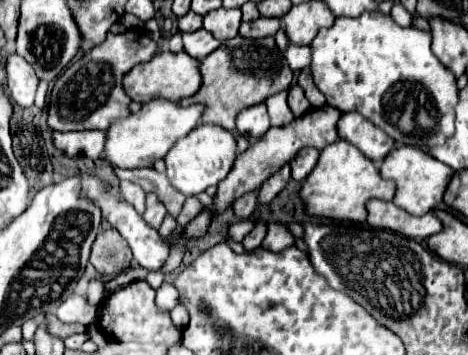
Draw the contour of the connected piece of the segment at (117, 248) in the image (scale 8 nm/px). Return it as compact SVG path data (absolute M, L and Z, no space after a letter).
M104 230L98 234L92 254L90 254L90 264L96 268L98 274L120 274L124 272L132 262L132 252L128 250L126 240L116 234L116 230Z

